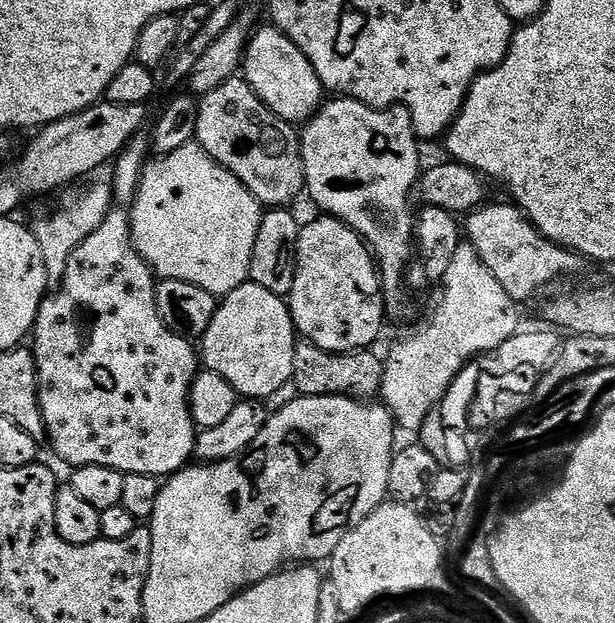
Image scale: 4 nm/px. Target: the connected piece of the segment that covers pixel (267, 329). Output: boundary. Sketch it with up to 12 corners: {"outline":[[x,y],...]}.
{"outline":[[248,280],[216,305],[201,362],[236,395],[295,378],[290,305]]}

